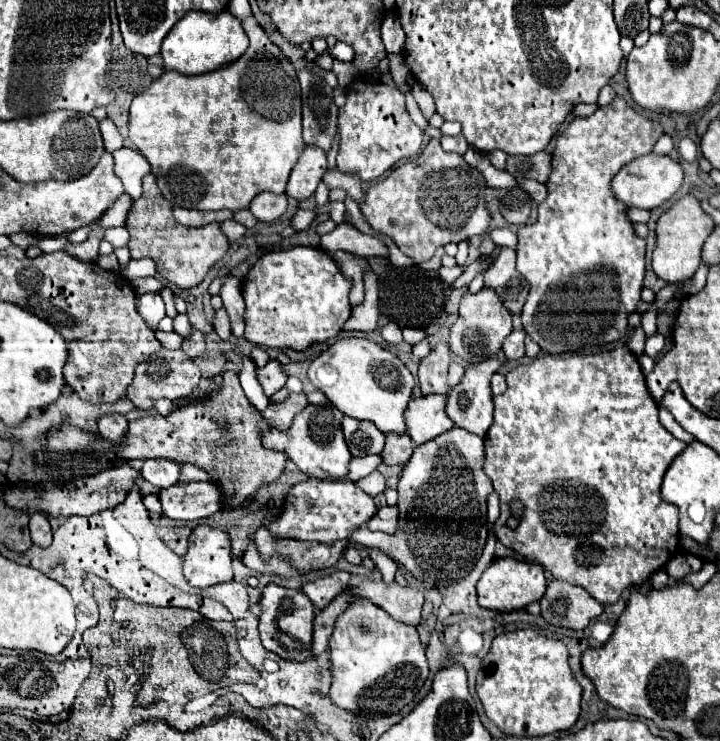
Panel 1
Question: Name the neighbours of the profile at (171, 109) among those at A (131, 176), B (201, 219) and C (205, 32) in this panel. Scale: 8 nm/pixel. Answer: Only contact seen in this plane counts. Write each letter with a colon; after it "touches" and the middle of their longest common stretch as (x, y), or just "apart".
A: touches (142, 155)
B: touches (204, 210)
C: touches (217, 67)

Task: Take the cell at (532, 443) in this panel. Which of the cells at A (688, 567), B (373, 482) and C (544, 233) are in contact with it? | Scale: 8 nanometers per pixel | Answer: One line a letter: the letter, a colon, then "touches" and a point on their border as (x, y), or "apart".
A: touches (670, 559)
B: apart
C: touches (559, 353)

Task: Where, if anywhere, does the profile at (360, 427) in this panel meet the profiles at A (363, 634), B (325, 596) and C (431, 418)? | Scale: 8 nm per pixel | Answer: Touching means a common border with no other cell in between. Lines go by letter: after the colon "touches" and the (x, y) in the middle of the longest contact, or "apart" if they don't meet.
A: apart
B: apart
C: apart

